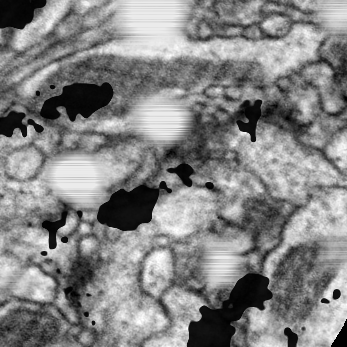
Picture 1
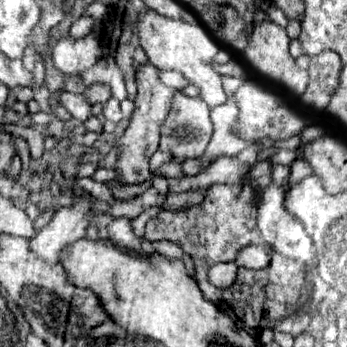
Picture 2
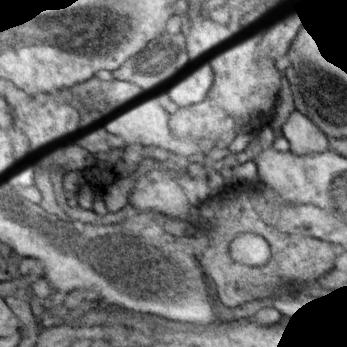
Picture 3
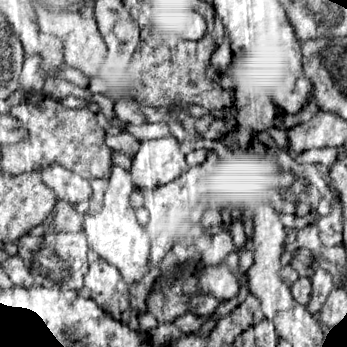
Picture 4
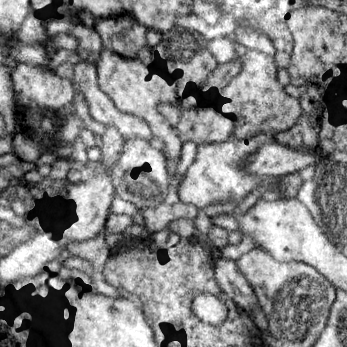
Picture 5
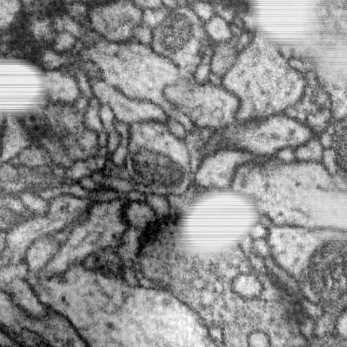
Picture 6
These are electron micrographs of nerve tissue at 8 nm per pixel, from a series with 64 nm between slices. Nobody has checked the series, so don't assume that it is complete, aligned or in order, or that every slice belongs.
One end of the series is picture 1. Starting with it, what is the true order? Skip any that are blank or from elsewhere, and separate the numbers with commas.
1, 3, 4, 2, 5, 6

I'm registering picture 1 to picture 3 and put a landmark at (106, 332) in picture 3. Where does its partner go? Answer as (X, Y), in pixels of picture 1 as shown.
(98, 15)

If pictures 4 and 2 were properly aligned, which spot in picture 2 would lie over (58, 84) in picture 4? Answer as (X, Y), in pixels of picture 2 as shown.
(318, 147)

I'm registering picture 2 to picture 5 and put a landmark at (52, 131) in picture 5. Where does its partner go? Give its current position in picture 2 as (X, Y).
(90, 87)

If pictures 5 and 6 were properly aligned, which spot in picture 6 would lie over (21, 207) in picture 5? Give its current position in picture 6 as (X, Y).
(44, 212)

